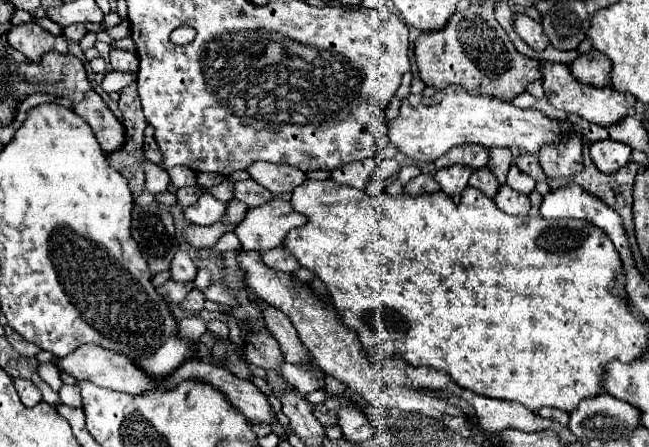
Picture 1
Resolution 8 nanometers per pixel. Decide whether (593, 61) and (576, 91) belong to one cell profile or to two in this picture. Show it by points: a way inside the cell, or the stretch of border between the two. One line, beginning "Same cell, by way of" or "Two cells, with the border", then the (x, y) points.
Two cells, with the border (569, 64), (573, 75), (581, 83), (588, 83), (590, 86), (595, 87), (606, 87), (611, 84)

